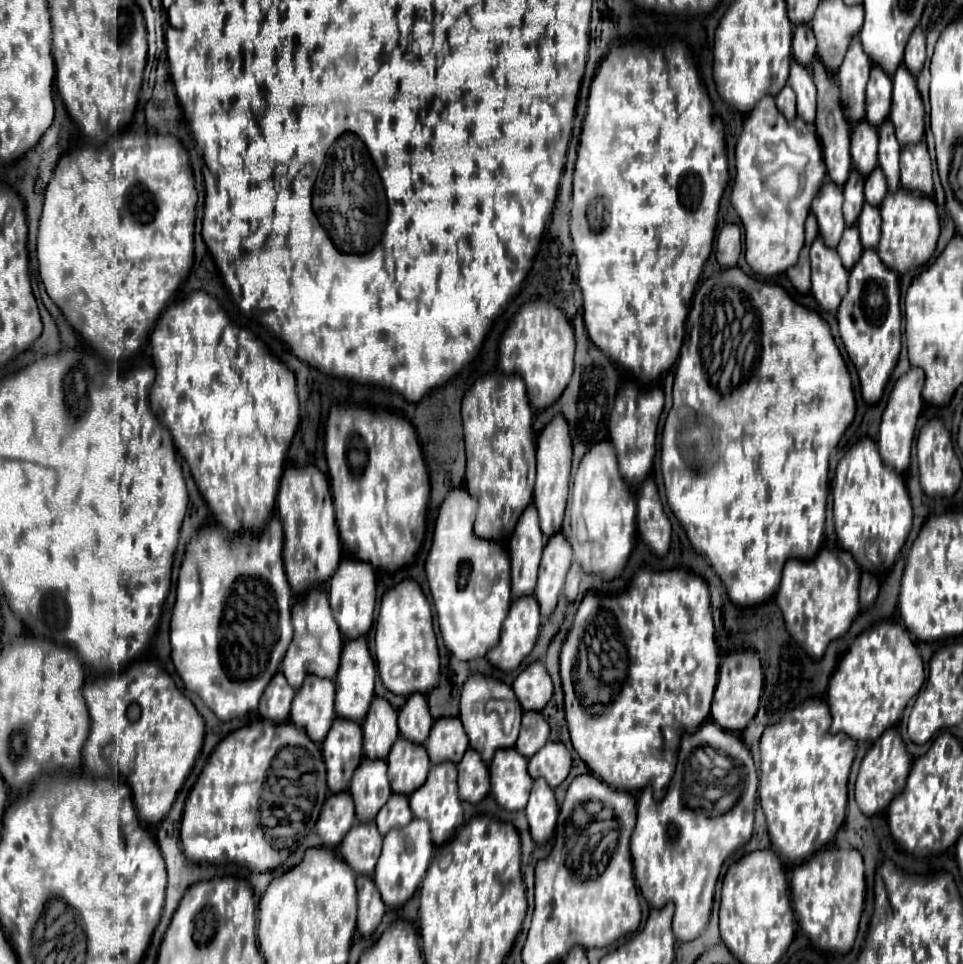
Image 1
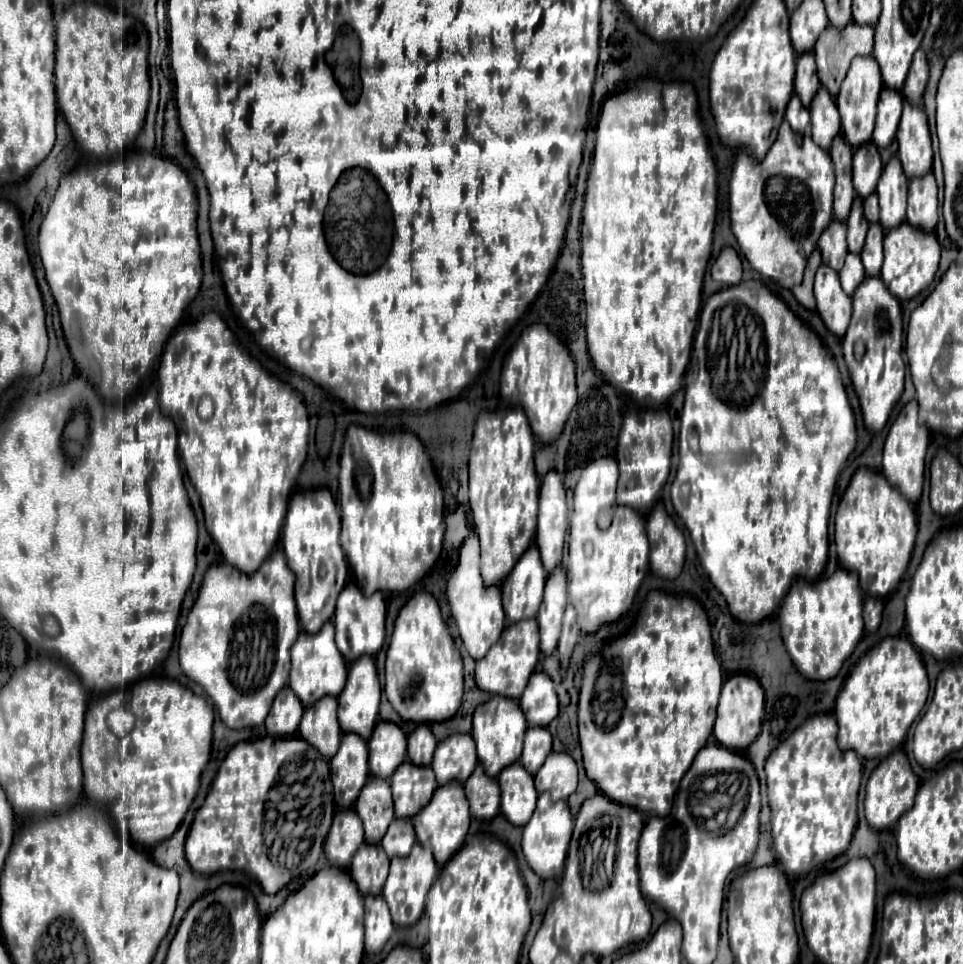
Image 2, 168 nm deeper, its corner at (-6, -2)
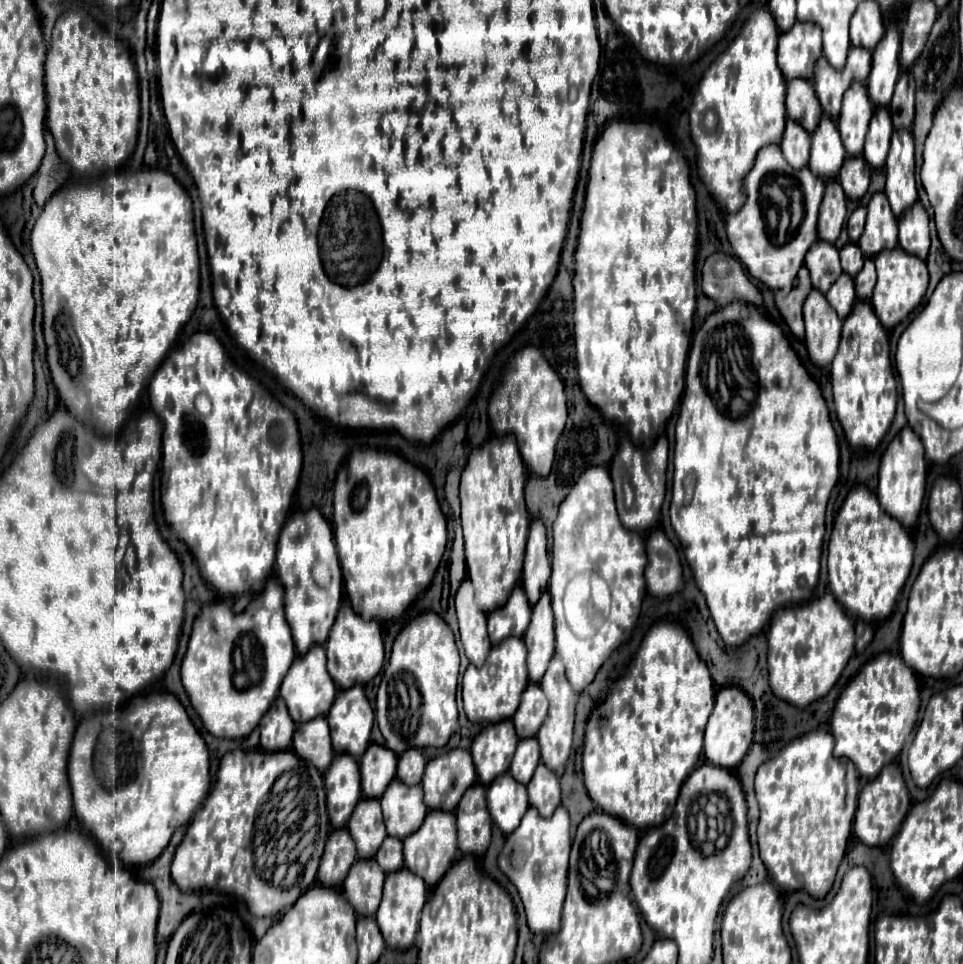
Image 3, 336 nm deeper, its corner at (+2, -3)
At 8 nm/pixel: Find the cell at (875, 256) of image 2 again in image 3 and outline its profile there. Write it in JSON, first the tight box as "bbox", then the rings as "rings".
{"bbox":[854,258,876,302],"rings":[[[872,258],[864,260],[864,268],[858,272],[858,276],[854,278],[854,288],[856,288],[856,298],[868,302],[872,296],[872,288],[876,284],[876,268]]]}

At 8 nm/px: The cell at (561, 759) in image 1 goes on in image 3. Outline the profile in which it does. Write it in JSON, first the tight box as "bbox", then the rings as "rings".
{"bbox":[528,764,560,818],"rings":[[[540,764],[530,780],[528,802],[538,810],[542,818],[550,818],[552,812],[560,806],[560,778],[550,772],[544,764]]]}

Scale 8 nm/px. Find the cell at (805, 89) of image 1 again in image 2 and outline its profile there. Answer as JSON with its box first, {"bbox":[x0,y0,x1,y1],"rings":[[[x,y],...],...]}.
{"bbox":[810,87,840,149],"rings":[[[820,87],[810,103],[810,133],[816,145],[828,149],[832,139],[840,133],[840,115],[836,103],[824,87]]]}

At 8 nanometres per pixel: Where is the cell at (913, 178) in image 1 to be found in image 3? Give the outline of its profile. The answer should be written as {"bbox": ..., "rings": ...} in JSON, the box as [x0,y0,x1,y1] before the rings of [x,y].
{"bbox":[898,202,930,260],"rings":[[[916,202],[906,214],[898,220],[900,226],[900,248],[912,256],[920,256],[926,260],[928,248],[930,248],[930,220],[920,202]]]}

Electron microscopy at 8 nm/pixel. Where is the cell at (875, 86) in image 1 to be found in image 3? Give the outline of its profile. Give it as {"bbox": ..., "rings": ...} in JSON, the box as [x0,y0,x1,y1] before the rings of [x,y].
{"bbox":[864,108,894,170],"rings":[[[876,108],[868,134],[866,134],[866,144],[864,144],[864,160],[868,162],[870,168],[874,170],[884,168],[892,132],[894,132],[894,126],[892,126],[892,118],[888,116],[888,110]]]}

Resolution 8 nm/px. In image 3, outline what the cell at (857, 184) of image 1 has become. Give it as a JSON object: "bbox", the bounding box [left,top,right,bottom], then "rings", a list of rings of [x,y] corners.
{"bbox":[840,242,864,276],"rings":[[[848,242],[842,250],[840,250],[840,260],[842,260],[842,270],[848,274],[848,276],[856,276],[856,272],[860,272],[860,268],[864,266],[864,254],[862,250]]]}

